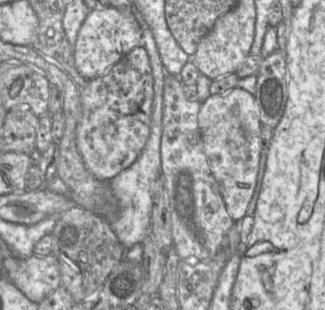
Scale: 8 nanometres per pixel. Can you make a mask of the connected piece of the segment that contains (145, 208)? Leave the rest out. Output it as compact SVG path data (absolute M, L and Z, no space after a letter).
M156 93L152 102L150 134L136 161L127 169L109 180L109 186L118 203L118 214L111 224L116 236L125 250L136 244L142 244L151 229L153 197L152 184L161 178L160 144L162 135L163 93Z

